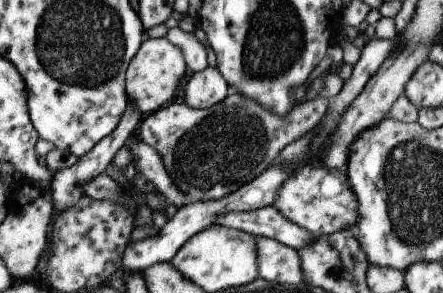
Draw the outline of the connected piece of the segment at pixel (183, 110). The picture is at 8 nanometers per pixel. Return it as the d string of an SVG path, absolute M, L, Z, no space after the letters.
M230 91L222 102L209 109L195 109L186 103L168 103L141 119L138 137L156 149L170 180L180 192L186 194L190 202L220 200L260 176L288 144L296 142L298 138L308 138L308 132L318 125L322 116L328 112L328 104L329 99L317 95L314 100L297 102L284 118L280 118L270 110L264 110L254 100L240 96L237 91Z

